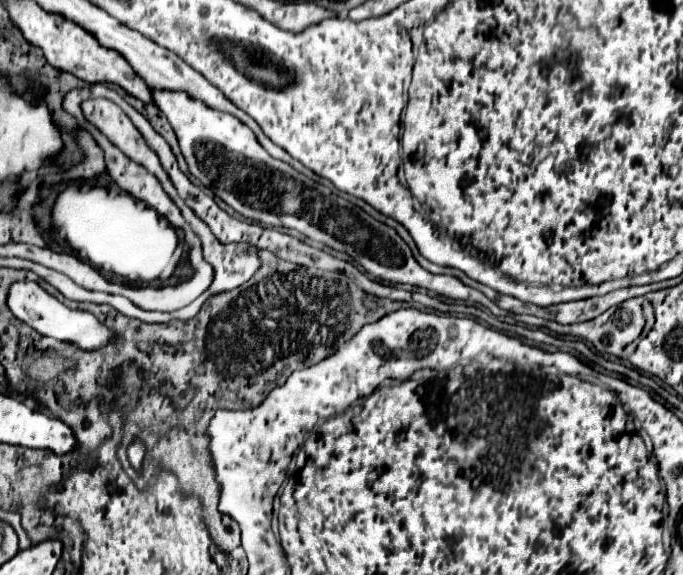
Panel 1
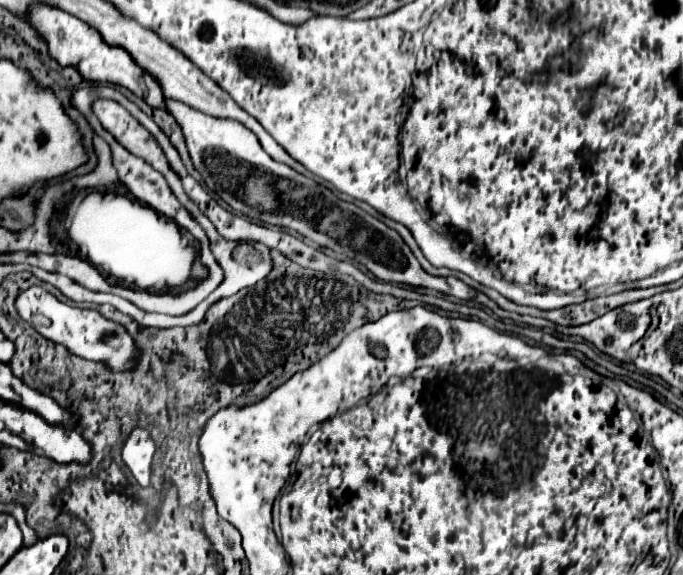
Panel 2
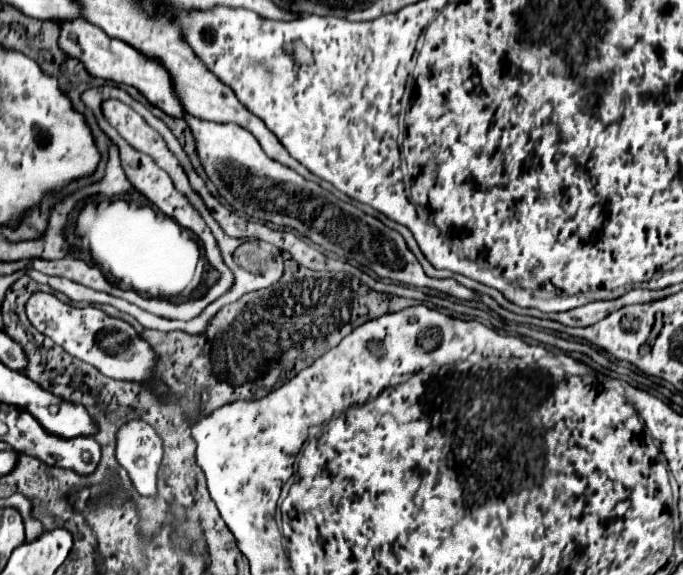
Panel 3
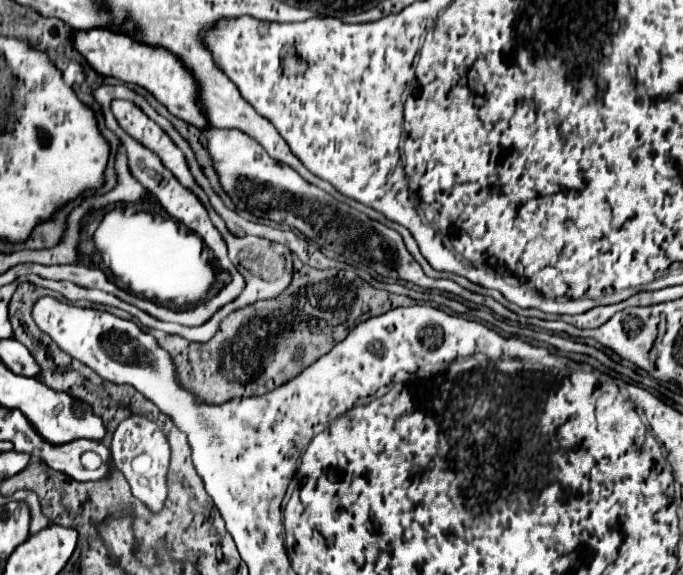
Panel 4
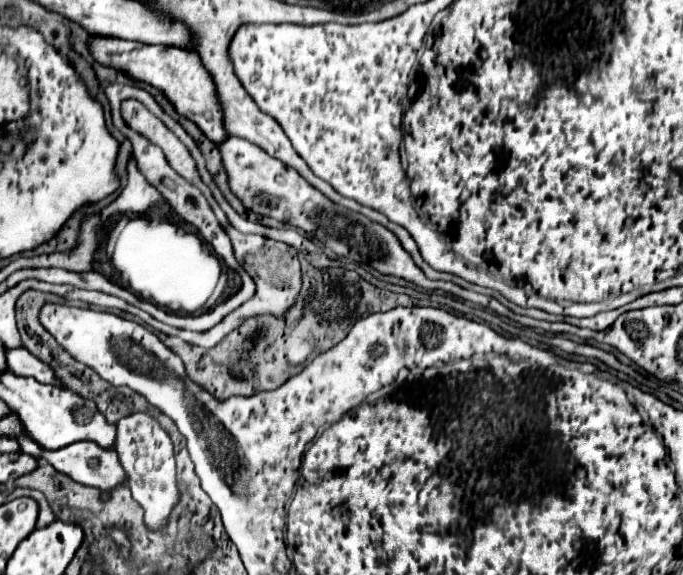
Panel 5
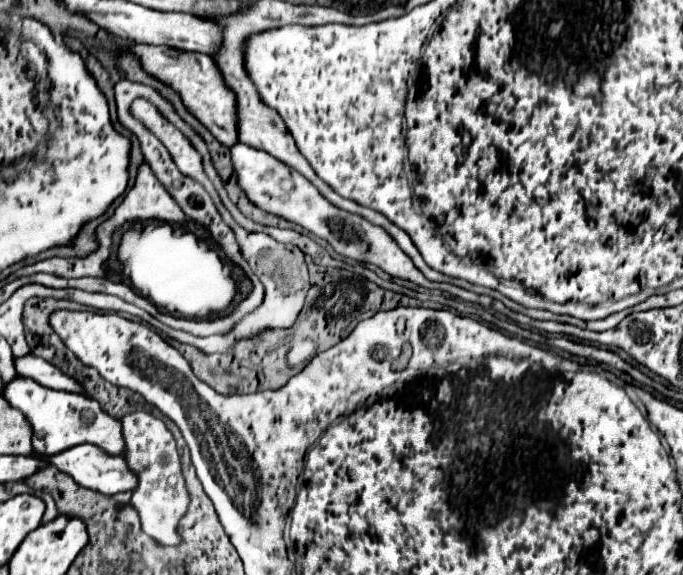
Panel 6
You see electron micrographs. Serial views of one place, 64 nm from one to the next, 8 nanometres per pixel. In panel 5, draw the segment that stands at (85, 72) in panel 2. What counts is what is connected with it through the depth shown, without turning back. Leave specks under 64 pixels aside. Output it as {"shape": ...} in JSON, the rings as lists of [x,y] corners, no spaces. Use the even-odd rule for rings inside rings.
{"shape":[[[96,36],[94,40],[90,40],[90,50],[94,60],[98,60],[100,64],[124,70],[132,78],[162,90],[166,98],[176,106],[178,114],[196,122],[200,130],[216,144],[220,144],[220,140],[228,140],[224,122],[220,122],[220,104],[216,102],[216,86],[212,84],[212,76],[204,72],[204,66],[200,64],[200,56],[196,56],[196,52],[172,46],[150,46],[106,36]]]}

